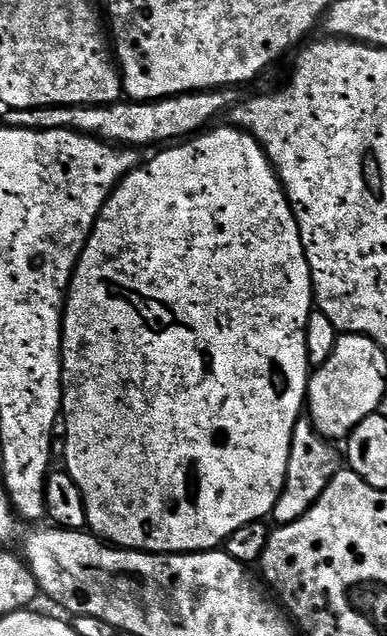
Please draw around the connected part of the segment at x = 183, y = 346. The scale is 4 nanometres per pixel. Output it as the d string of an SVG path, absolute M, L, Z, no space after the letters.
M236 126L217 127L210 127L204 134L194 135L184 142L162 147L158 151L161 152L158 156L150 158L149 168L138 166L117 183L117 187L107 198L107 202L87 238L83 254L73 271L73 280L69 284L69 294L65 298L65 317L61 323L61 410L63 413L63 439L65 441L63 468L81 491L80 503L83 505L88 531L110 545L128 548L131 552L156 552L158 554L211 552L220 549L228 537L235 534L240 527L272 517L273 507L283 490L283 482L287 474L287 458L291 454L291 434L295 430L297 421L302 419L303 409L307 404L311 375L311 365L307 358L307 318L315 310L315 301L313 298L313 279L311 278L311 270L307 266L307 254L303 246L303 238L299 234L297 219L289 205L285 188L277 176L277 169L267 158L261 143L250 132L245 132Z

